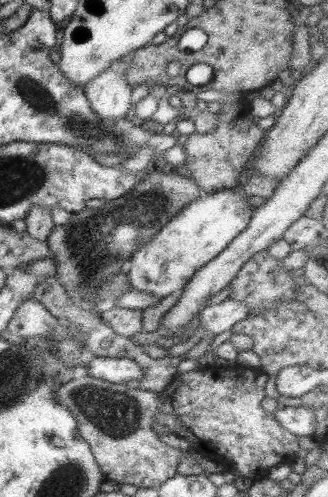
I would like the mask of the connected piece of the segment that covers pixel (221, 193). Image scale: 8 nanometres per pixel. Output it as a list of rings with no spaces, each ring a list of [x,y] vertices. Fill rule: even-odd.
[[[227,189],[202,193],[197,199],[187,203],[159,232],[143,242],[137,242],[126,272],[129,289],[161,299],[183,289],[195,270],[209,259],[215,258],[247,227],[254,210],[250,207],[245,194]]]

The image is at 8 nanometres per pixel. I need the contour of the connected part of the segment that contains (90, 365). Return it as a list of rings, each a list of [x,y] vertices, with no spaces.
[[[90,357],[84,364],[84,369],[87,371],[86,376],[112,384],[137,381],[142,376],[136,362],[127,358]]]

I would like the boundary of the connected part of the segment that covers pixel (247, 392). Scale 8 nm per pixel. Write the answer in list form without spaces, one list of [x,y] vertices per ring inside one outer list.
[[[217,363],[205,370],[191,370],[177,375],[159,395],[159,409],[153,415],[153,422],[171,429],[171,434],[190,443],[190,450],[209,460],[221,464],[226,471],[237,470],[239,476],[251,481],[263,479],[267,470],[281,463],[291,462],[299,450],[295,434],[287,432],[275,422],[271,413],[266,413],[260,402],[265,398],[264,388],[268,377],[258,369],[234,364]]]

